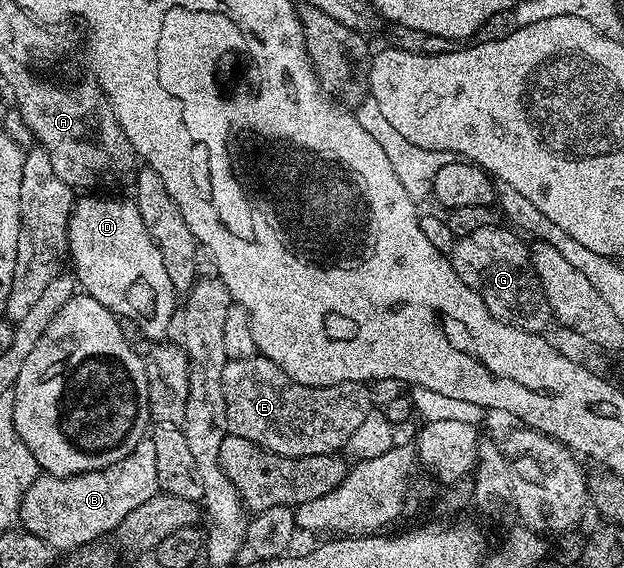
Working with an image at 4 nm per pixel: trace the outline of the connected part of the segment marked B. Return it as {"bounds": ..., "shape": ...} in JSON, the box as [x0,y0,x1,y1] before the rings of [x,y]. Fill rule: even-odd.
{"bounds":[19,440,158,551],"shape":[[[142,440],[126,459],[105,469],[79,473],[73,477],[38,475],[20,500],[19,524],[42,539],[55,551],[77,549],[91,541],[107,538],[146,499],[158,491],[158,471],[154,443]]]}

